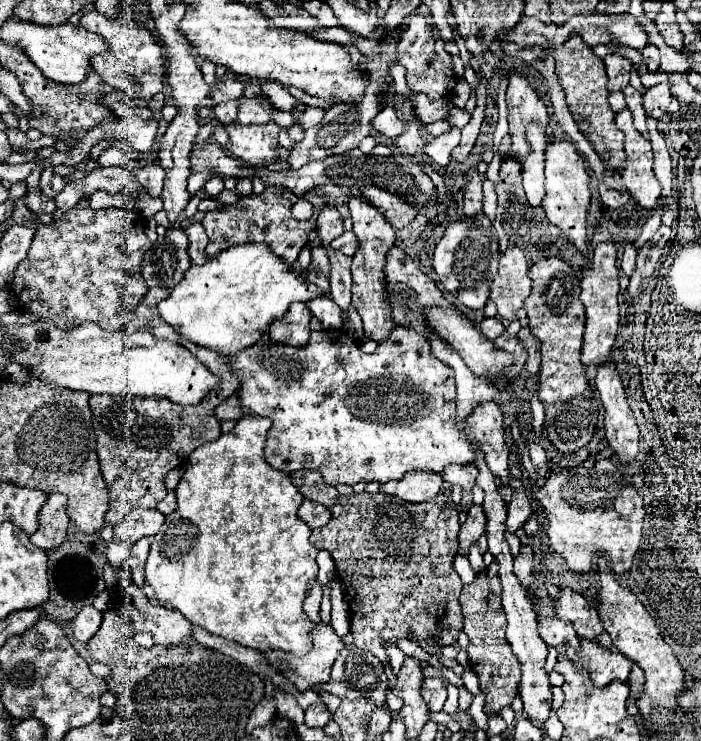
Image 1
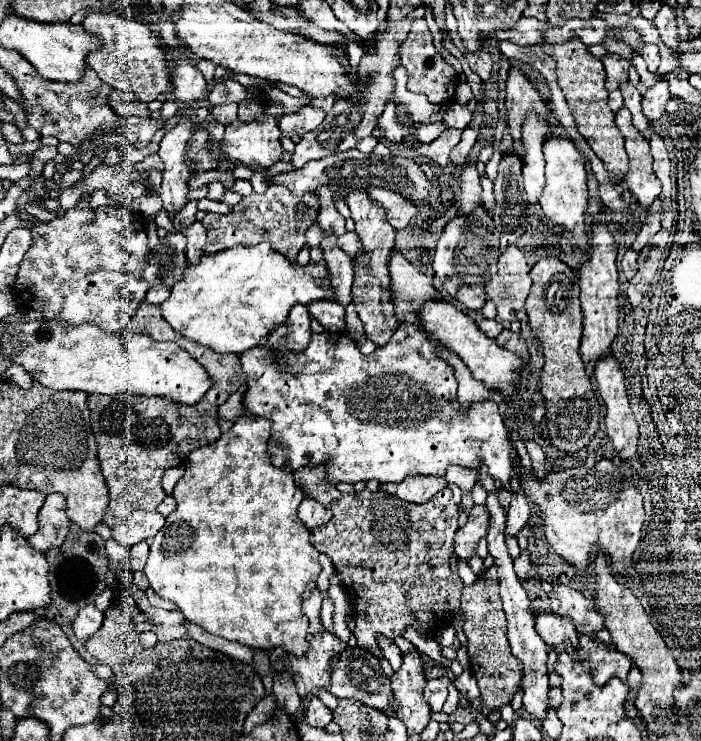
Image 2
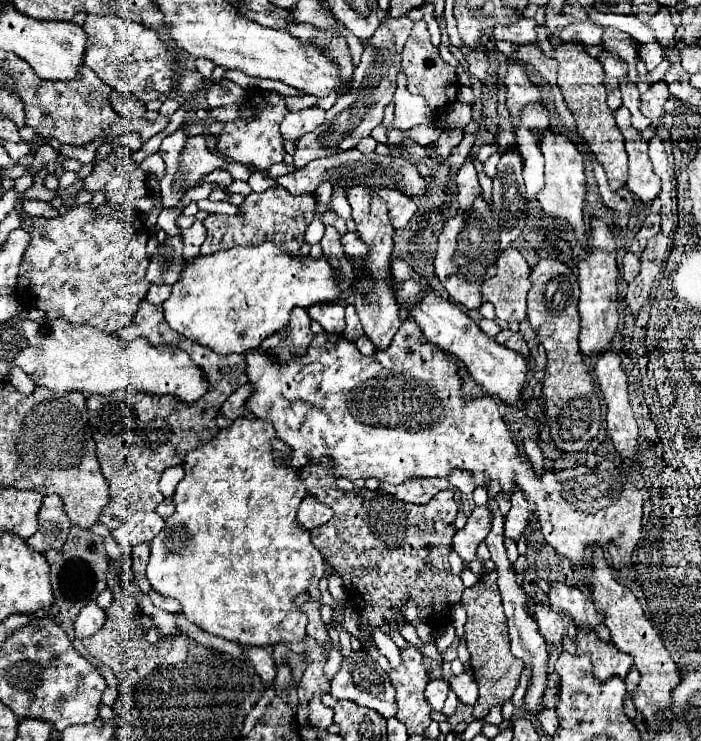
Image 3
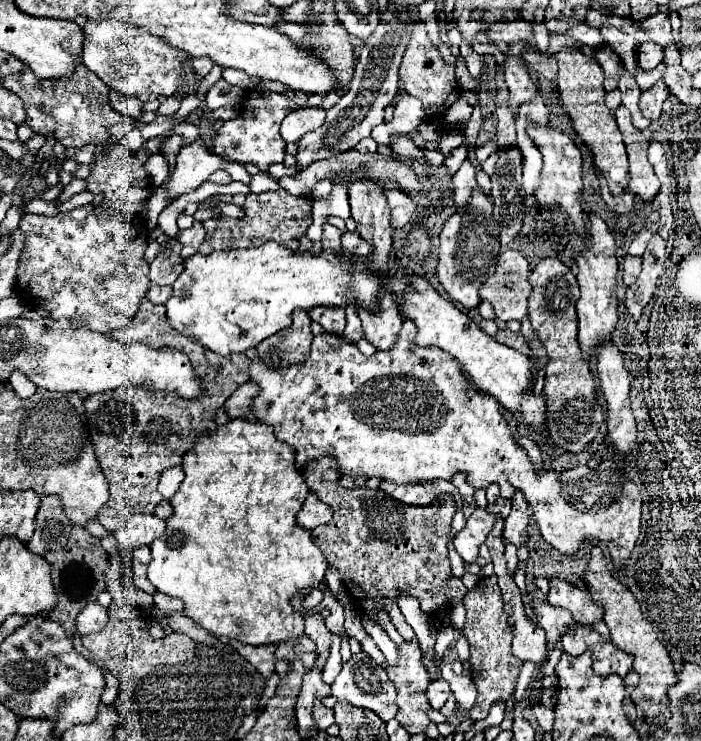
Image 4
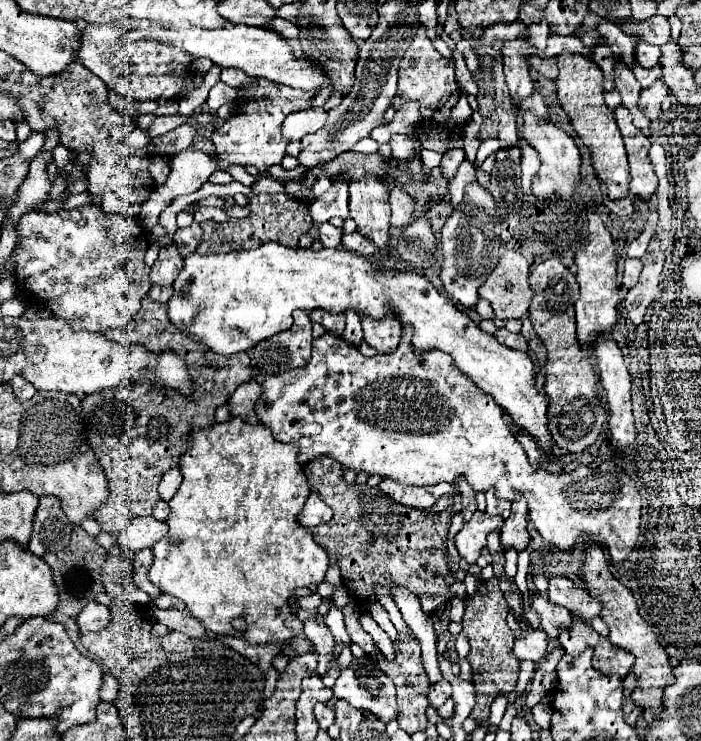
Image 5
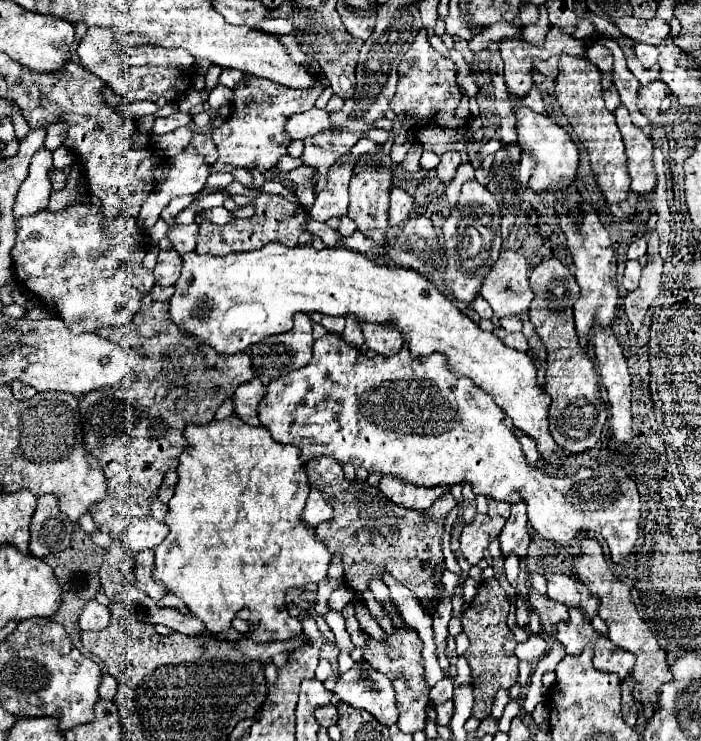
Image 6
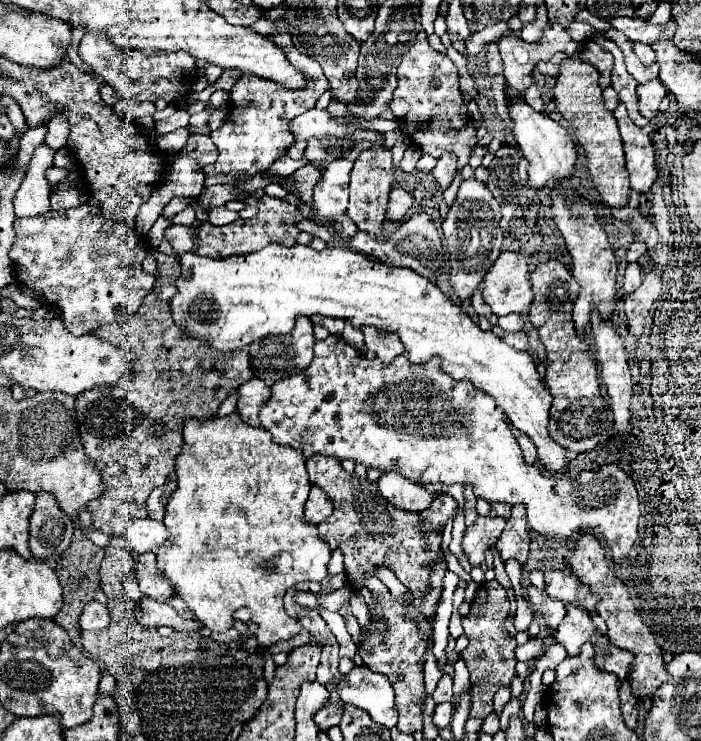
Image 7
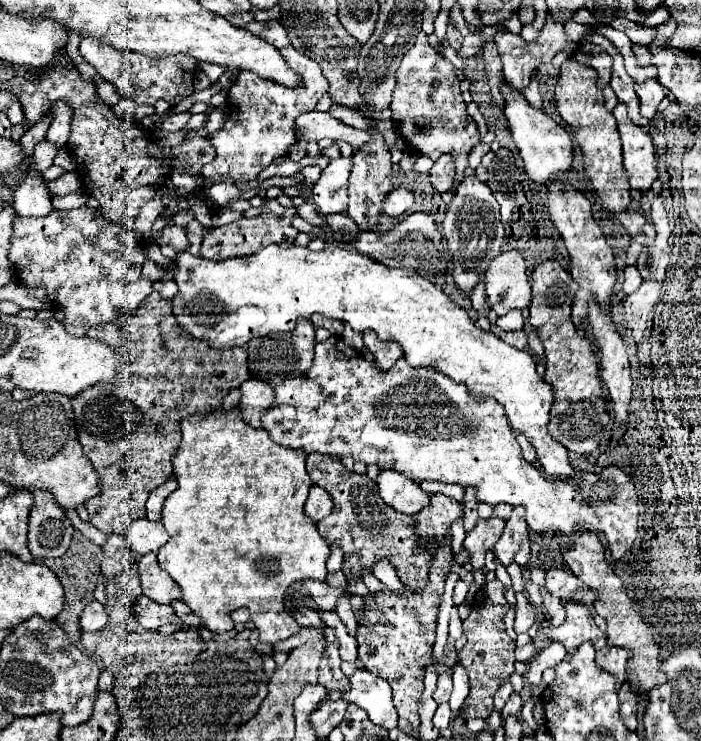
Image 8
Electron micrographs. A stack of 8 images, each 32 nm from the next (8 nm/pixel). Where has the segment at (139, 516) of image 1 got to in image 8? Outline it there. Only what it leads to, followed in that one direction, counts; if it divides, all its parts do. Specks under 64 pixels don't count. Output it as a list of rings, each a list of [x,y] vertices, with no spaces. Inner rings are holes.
[[[136,520],[129,526],[128,543],[136,556],[144,556],[150,552],[156,552],[164,542],[168,542],[168,532],[164,530],[162,522],[150,522],[150,520]]]

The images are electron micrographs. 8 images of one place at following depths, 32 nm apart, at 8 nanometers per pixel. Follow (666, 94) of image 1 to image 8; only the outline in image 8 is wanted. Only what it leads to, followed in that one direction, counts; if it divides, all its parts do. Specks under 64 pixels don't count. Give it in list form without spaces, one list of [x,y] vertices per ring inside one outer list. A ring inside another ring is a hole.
[[[646,80],[642,84],[636,84],[634,90],[636,90],[638,98],[640,98],[640,112],[642,112],[642,116],[652,120],[654,114],[658,112],[658,104],[662,102],[662,98],[666,94],[664,86],[660,86],[660,82],[656,82],[656,80]]]

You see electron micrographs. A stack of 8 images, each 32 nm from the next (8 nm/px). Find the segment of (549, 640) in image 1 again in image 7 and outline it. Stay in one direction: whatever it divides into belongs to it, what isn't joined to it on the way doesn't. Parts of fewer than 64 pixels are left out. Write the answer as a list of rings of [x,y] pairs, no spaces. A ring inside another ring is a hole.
[[[530,584],[528,586],[528,600],[534,606],[534,610],[540,612],[540,616],[548,628],[556,628],[564,620],[566,606],[560,600],[550,598],[544,590],[538,590],[536,586]]]

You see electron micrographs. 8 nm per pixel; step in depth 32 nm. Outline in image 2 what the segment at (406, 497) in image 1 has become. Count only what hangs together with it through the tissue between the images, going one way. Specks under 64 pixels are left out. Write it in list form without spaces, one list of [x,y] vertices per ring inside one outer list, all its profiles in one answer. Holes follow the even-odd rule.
[[[428,476],[428,478],[406,478],[400,484],[380,484],[380,488],[392,496],[398,496],[404,502],[424,504],[428,502],[438,490],[446,488],[448,482],[444,478]]]

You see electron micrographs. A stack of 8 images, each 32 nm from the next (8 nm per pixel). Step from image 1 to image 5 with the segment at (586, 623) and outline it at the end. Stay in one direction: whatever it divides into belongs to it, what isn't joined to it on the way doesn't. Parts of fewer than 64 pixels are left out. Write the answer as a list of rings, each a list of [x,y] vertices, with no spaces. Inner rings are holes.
[[[550,576],[548,578],[548,598],[550,602],[558,602],[560,606],[566,606],[570,612],[578,614],[586,622],[592,622],[592,618],[600,616],[600,602],[588,594],[588,590],[576,586],[570,578],[562,576]]]

